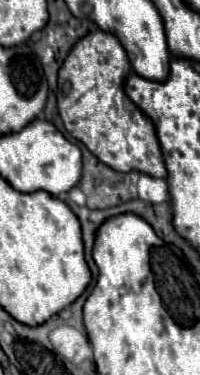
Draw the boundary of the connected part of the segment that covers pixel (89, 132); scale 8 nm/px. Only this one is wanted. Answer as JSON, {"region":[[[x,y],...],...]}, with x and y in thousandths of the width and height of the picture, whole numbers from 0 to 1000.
{"region":[[[520,80],[410,96],[330,149],[290,192],[290,299],[330,347],[400,373],[480,421],[590,459],[710,459],[780,475],[830,469],[810,400],[770,357],[770,331],[620,245],[620,219],[660,197],[630,133]]]}

